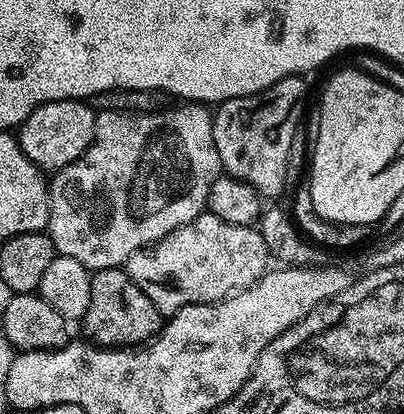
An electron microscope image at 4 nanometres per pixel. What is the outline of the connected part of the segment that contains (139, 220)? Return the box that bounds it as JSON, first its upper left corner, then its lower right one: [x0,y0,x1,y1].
[48,103,222,271]

